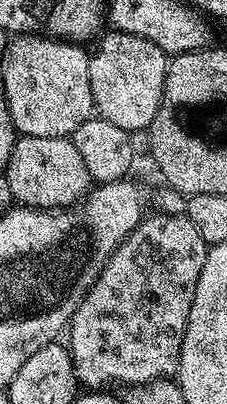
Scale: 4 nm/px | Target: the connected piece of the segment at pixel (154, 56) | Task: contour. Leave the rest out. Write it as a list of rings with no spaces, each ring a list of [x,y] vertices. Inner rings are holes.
[[[111,30],[97,40],[98,48],[90,55],[90,80],[92,81],[92,97],[94,110],[99,116],[112,125],[120,125],[125,131],[145,131],[156,117],[162,100],[162,90],[166,80],[166,65],[168,56],[161,51],[152,41],[144,41],[144,37],[129,35],[126,31]]]

